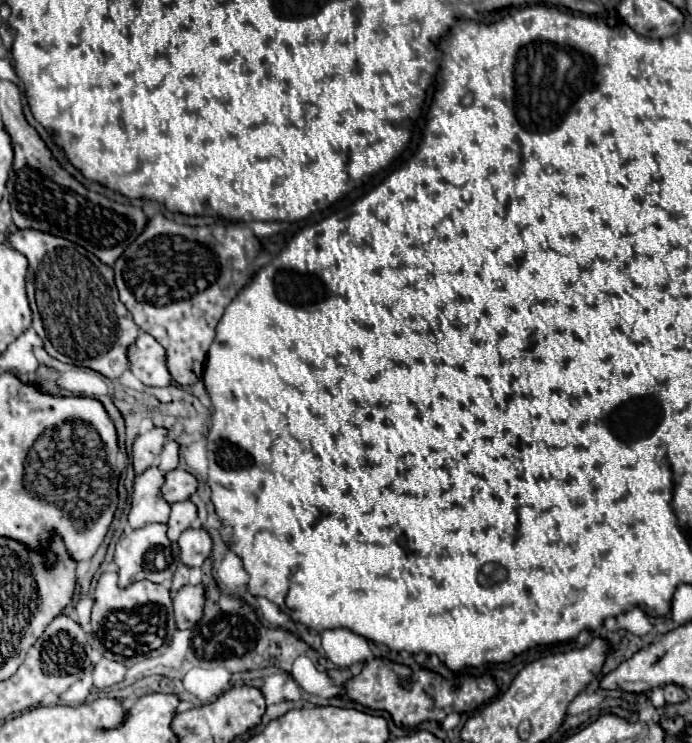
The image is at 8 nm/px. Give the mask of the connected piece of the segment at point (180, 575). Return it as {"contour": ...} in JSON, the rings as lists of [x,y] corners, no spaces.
{"contour":[[[179,566],[179,568],[175,570],[175,574],[173,574],[173,584],[171,584],[171,590],[173,590],[173,592],[177,592],[177,590],[181,590],[187,582],[189,582],[189,568]]]}

